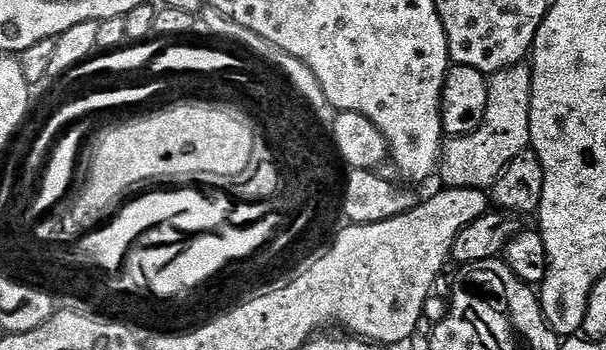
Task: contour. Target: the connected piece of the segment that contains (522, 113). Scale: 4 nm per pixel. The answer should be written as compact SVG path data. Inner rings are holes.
M520 63L490 74L487 82L489 103L485 119L477 131L464 137L452 137L444 144L438 167L442 184L453 189L487 189L495 184L501 171L517 155L528 152L531 143L531 66Z

